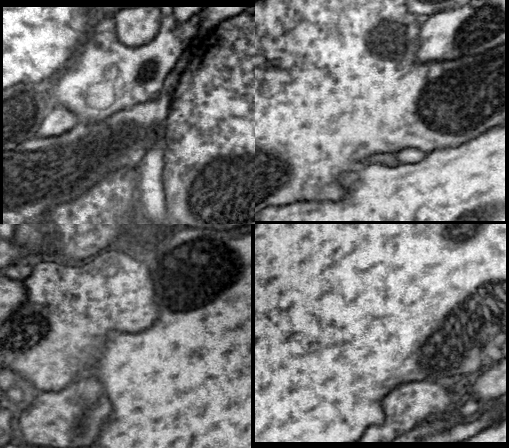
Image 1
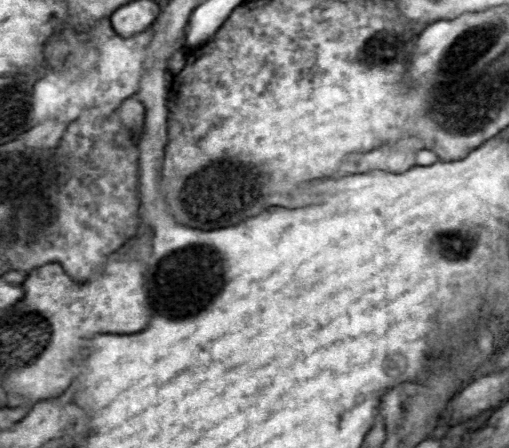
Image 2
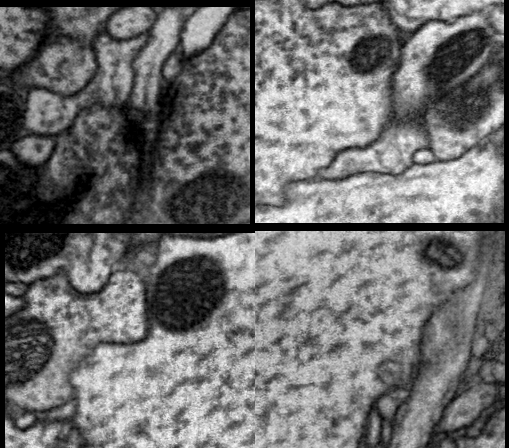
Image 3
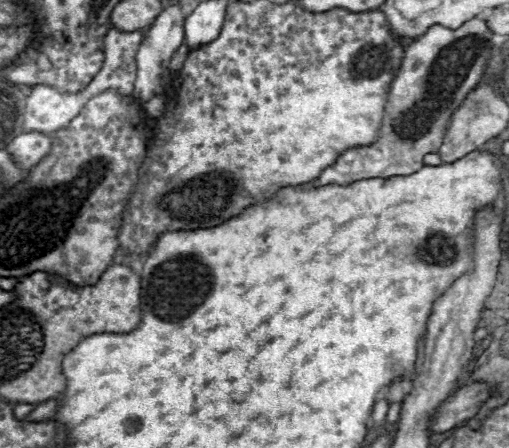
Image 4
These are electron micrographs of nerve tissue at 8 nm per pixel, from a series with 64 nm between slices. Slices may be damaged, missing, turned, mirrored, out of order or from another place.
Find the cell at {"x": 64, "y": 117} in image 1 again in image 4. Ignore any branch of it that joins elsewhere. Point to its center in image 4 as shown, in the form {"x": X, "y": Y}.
{"x": 26, "y": 150}

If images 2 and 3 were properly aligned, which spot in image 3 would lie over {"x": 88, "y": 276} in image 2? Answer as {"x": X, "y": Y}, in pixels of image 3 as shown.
{"x": 92, "y": 285}

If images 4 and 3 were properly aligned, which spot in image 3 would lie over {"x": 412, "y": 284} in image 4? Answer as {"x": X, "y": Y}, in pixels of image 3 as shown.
{"x": 407, "y": 291}

